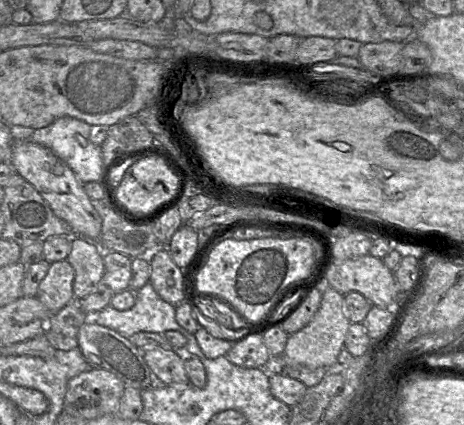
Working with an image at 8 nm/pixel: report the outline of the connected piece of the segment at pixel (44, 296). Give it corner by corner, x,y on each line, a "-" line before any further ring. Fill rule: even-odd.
66,259
51,263
36,297
48,310
57,313
74,300
74,277
75,271

